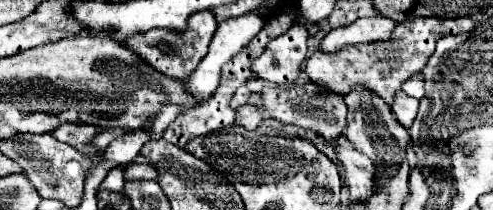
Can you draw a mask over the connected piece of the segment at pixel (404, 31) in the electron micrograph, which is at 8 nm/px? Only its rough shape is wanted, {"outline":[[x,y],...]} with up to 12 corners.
{"outline":[[411,17],[385,43],[315,51],[305,71],[341,95],[363,87],[391,107],[443,35],[471,17]]}

